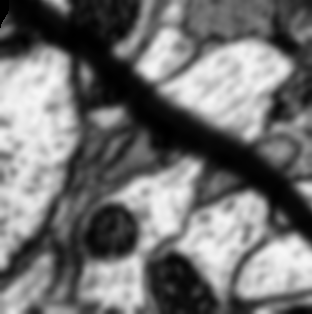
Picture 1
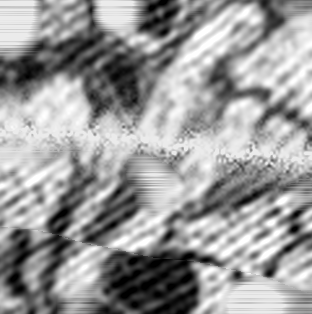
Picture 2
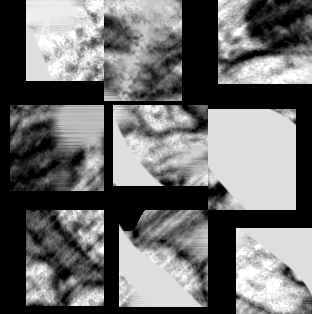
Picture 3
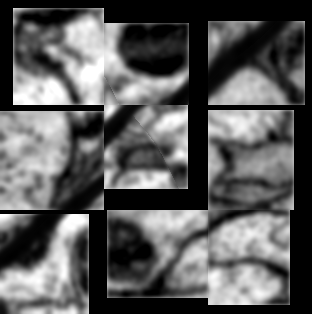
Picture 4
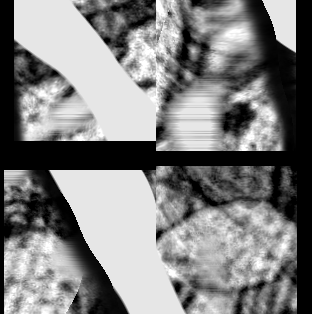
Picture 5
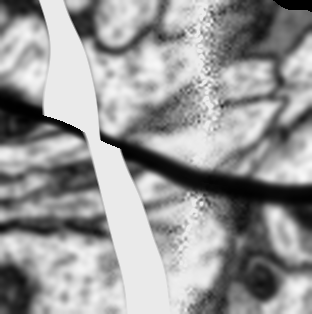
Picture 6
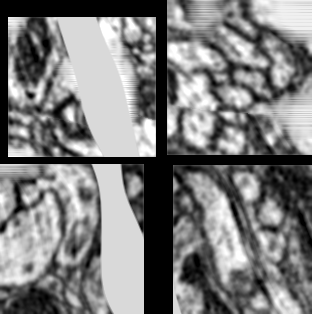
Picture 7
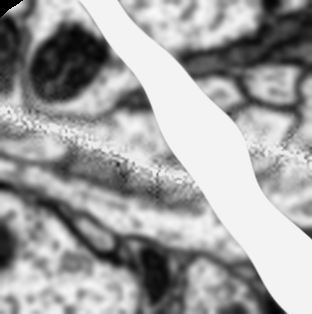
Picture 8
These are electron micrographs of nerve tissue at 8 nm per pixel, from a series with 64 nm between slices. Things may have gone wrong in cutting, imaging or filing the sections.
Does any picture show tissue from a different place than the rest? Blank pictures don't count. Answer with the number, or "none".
7

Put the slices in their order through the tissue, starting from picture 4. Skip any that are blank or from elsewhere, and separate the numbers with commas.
4, 1, 5, 3, 2, 6, 8

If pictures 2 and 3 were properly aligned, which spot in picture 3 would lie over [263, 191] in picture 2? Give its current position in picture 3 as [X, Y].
[58, 235]

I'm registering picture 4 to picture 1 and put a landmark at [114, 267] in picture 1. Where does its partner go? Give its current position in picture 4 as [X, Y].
[24, 266]

